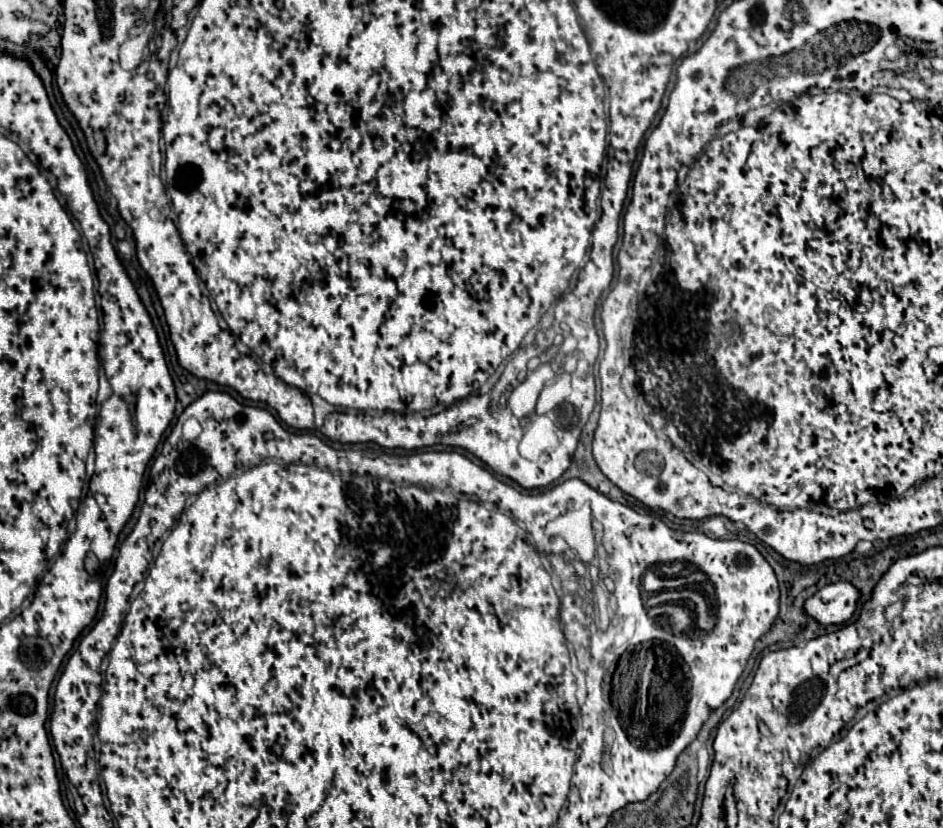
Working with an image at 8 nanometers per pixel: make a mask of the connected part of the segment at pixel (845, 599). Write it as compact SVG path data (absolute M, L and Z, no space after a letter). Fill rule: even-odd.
M837 582L807 598L805 612L821 624L845 624L857 610L861 592L851 582Z

